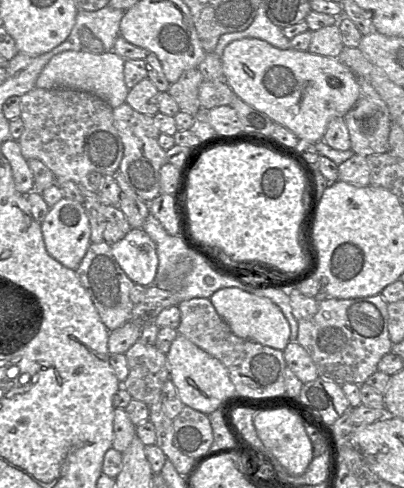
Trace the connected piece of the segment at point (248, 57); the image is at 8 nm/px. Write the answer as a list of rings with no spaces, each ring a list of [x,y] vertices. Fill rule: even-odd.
[[[243,38],[229,43],[220,58],[224,78],[237,97],[245,103],[254,107],[258,111],[266,114],[274,123],[281,124],[293,132],[299,139],[305,139],[309,142],[316,143],[323,140],[329,121],[334,117],[344,117],[344,115],[353,108],[360,97],[360,86],[355,74],[338,58],[317,55],[307,51],[298,51],[294,49],[278,49],[268,42],[257,38]]]

